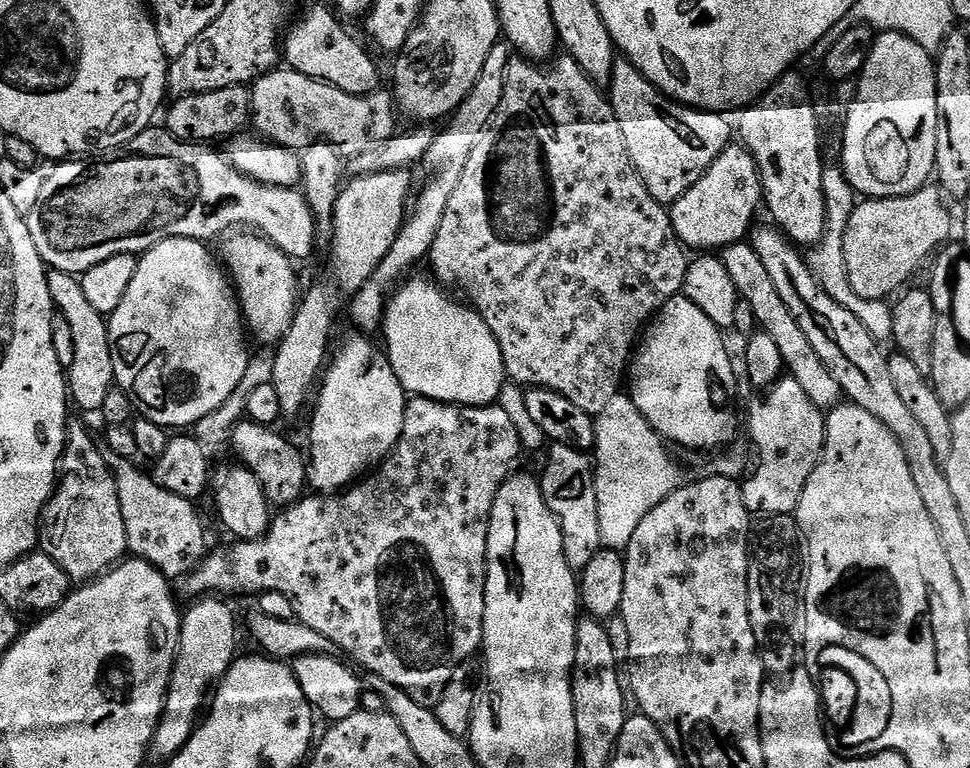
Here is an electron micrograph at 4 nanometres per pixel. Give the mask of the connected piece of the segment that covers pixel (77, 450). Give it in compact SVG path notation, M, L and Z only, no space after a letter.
M76 422L69 423L62 475L44 506L40 544L73 582L91 582L117 567L129 555L126 522L122 522L110 460L108 464L95 438Z

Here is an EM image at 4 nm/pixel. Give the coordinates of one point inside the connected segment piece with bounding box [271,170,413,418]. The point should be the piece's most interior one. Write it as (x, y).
(371, 209)

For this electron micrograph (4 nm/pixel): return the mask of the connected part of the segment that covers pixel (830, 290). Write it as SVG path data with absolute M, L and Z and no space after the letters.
M836 166L825 167L822 186L824 187L824 197L828 203L828 227L824 239L811 249L812 256L807 257L808 267L812 269L814 278L826 290L826 294L830 294L830 298L834 298L834 302L846 306L846 310L850 310L850 314L854 314L854 318L858 318L858 322L862 322L862 326L866 326L866 330L870 330L870 334L875 340L891 341L892 307L884 300L858 298L858 294L854 294L854 290L850 286L850 274L846 270L844 231L850 222L850 214L856 209L858 203L857 189L852 181L844 177L843 171Z

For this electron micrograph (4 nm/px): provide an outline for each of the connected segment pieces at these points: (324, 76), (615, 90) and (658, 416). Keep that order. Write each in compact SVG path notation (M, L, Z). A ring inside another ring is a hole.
M312 8L287 29L282 40L282 56L287 67L306 74L306 78L338 86L338 90L346 90L346 94L366 96L377 91L381 87L380 72L371 54L350 33L340 29L337 13L329 8Z
M627 58L617 59L614 66L610 99L616 121L622 130L622 138L626 142L626 150L630 154L636 172L643 178L652 197L665 206L671 205L679 196L685 196L698 183L705 170L716 161L718 154L722 154L722 150L728 147L734 136L733 129L732 132L728 129L727 115L690 108L668 99Z
M683 294L663 304L642 333L630 361L630 395L646 422L650 422L650 426L669 445L677 444L688 452L712 452L730 443L736 436L735 418L722 405L716 404L712 397L712 392L728 392L736 384L736 372L732 369L728 348L720 336L723 336L721 329Z

